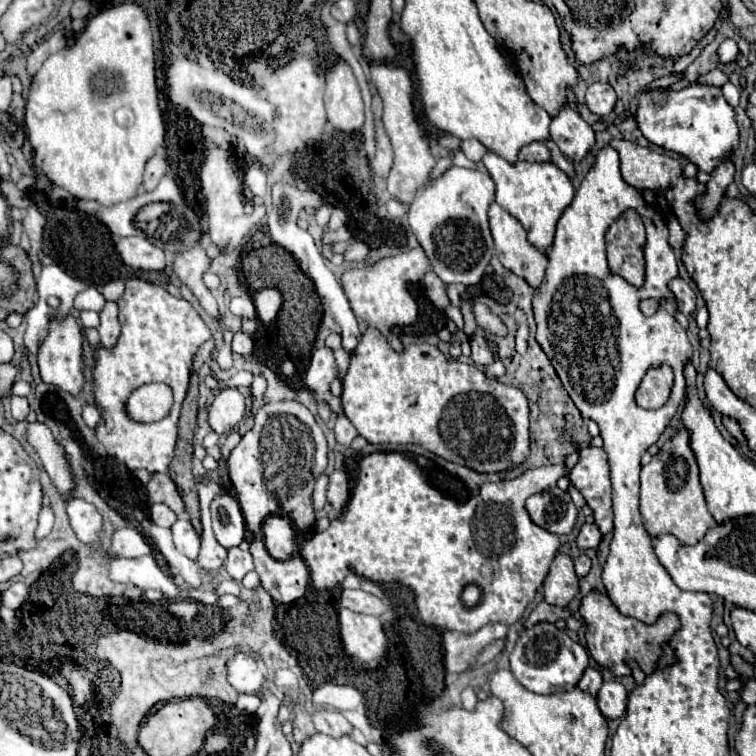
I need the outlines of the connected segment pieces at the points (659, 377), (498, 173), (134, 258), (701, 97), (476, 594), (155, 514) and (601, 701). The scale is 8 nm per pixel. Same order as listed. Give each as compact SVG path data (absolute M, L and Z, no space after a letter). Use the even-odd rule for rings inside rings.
M669 365L649 369L643 381L639 383L635 403L643 409L659 409L667 403L667 397L671 395L671 385L673 385L673 373Z
M485 153L483 155L483 165L491 173L495 181L495 201L509 211L527 231L527 241L545 253L553 245L555 237L555 225L565 211L565 207L573 201L575 189L569 181L569 177L557 169L555 163L527 163L519 161L517 165L509 165L505 159L501 159L495 153Z
M123 237L117 241L117 251L123 261L133 269L163 271L165 255L159 247L149 243L145 237Z
M691 85L681 91L655 89L649 93L639 93L635 121L649 143L679 153L703 173L713 173L713 169L729 159L739 145L735 113L723 99L721 89L713 85Z
M467 585L461 593L461 601L465 607L475 607L479 603L479 599L481 599L481 591L477 585Z
M163 503L151 505L151 521L159 527L171 527L177 521L177 515Z
M605 681L597 695L599 711L609 719L623 719L627 713L627 691L619 681Z

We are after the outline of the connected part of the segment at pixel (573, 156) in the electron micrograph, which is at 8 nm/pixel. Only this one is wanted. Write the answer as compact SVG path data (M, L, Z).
M563 105L557 113L557 117L551 119L551 139L557 143L563 155L567 155L571 161L581 161L587 151L595 145L595 133L591 125L587 125L577 111L573 111L569 105Z

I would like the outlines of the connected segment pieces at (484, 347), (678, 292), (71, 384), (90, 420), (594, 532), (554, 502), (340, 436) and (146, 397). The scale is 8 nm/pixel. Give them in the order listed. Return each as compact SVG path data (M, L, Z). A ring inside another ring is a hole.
M477 333L473 339L471 339L471 359L477 363L477 365L491 365L491 349L489 349L489 343Z
M679 277L669 283L669 289L675 295L675 303L677 303L679 311L689 317L695 311L695 293L693 293L693 289Z
M67 315L63 319L51 319L49 321L49 333L39 345L37 353L39 373L43 383L51 383L71 395L79 395L85 383L85 363L83 363L83 329L79 327L77 319Z
M87 405L87 407L83 409L83 421L85 421L91 429L95 429L95 427L99 425L99 421L101 421L101 411L99 411L97 407L93 407L93 405Z
M585 523L577 535L577 547L583 551L585 549L597 549L599 543L601 543L601 533L599 533L597 525Z
M559 487L531 495L525 501L525 509L535 525L555 535L569 535L577 519L577 507L573 505L569 493Z
M339 415L335 421L335 437L341 445L351 445L351 441L355 437L355 429L345 415Z
M147 383L131 393L125 411L133 421L153 423L167 417L167 413L171 411L171 401L173 401L173 391L169 385Z

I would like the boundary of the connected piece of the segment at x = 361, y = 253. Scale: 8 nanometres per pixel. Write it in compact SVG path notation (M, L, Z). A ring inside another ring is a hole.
M355 241L355 243L351 243L347 247L343 257L345 257L345 261L363 261L367 257L367 253L369 253L369 247L365 243L361 243L361 241Z

